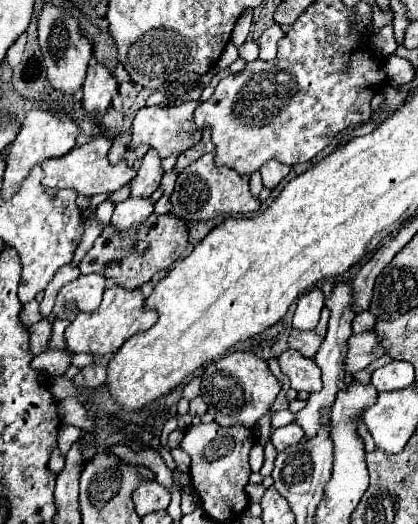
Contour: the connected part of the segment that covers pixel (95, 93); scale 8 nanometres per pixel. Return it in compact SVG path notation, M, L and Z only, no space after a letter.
M92 59L88 65L88 75L84 81L84 97L82 97L86 111L90 115L104 113L110 107L112 95L116 93L116 89L118 85L110 69L104 63L98 63L96 59Z

